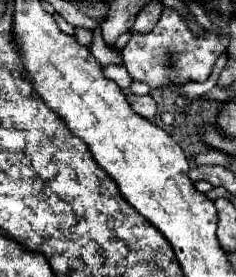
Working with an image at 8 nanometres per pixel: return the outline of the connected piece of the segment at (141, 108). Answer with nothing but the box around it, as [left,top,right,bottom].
[126,93,156,119]

